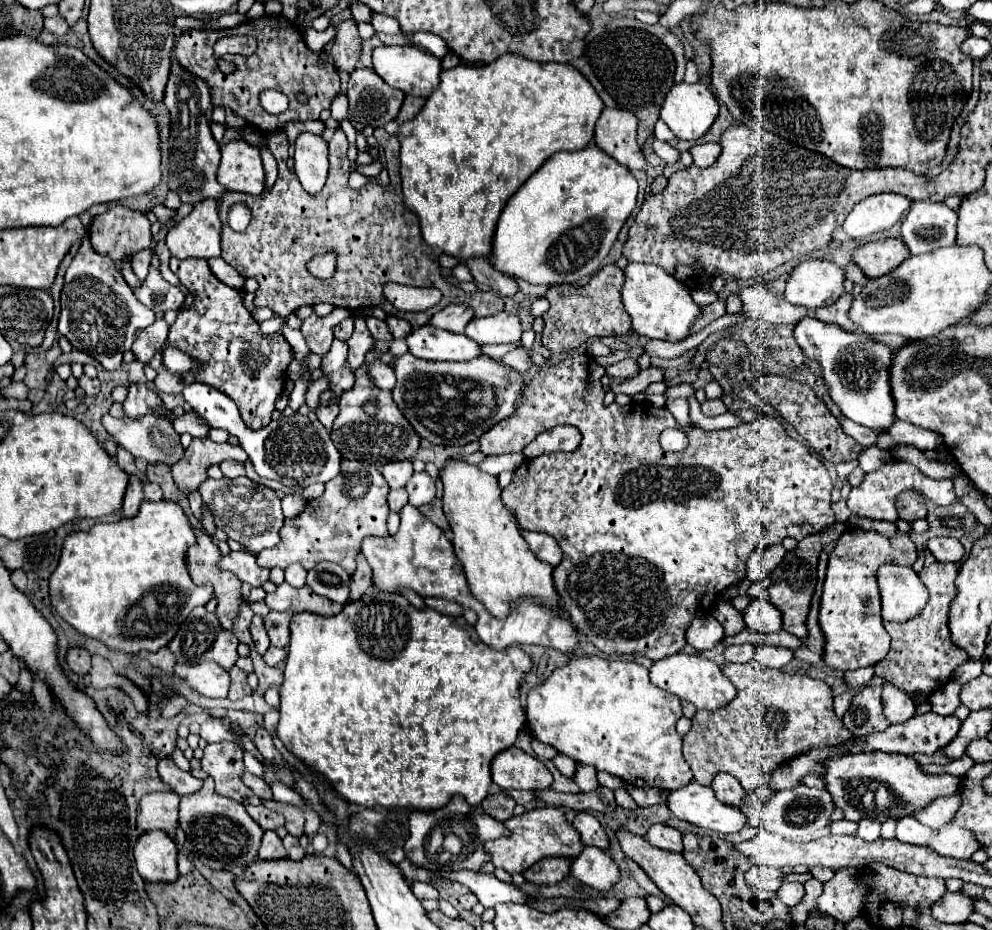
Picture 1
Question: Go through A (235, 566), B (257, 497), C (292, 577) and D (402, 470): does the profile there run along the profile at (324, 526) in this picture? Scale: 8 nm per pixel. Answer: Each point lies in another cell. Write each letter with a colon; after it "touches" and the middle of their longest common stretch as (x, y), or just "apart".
A: touches (260, 565)
B: touches (278, 542)
C: touches (297, 564)
D: touches (384, 478)

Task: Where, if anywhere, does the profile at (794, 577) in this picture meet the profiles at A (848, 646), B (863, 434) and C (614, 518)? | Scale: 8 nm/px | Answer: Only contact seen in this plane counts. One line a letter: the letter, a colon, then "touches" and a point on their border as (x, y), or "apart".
A: touches (839, 537)
B: apart
C: touches (816, 531)

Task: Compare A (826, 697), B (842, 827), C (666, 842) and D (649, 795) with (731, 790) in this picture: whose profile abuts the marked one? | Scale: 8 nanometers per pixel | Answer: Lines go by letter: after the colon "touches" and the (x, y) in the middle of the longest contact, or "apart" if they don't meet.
A: touches (730, 775)
B: apart
C: apart
D: apart

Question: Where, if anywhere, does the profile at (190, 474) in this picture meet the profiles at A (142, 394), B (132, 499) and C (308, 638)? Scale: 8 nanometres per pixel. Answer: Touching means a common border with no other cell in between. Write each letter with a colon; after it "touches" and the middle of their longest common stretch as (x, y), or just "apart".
A: apart
B: apart
C: apart

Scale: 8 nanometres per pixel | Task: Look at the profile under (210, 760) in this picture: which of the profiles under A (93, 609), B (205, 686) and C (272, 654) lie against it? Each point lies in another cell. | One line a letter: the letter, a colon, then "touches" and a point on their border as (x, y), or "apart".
A: apart
B: apart
C: apart

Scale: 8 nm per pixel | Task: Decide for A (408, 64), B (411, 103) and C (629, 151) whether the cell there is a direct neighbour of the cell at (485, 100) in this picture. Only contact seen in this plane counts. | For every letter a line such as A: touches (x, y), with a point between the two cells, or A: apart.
A: touches (437, 87)
B: touches (415, 115)
C: touches (595, 125)

